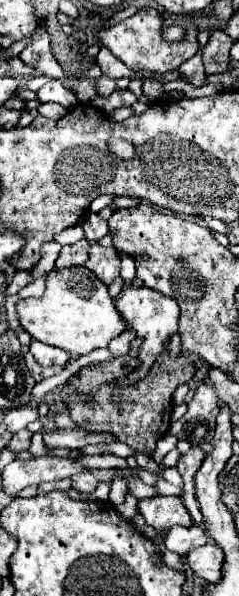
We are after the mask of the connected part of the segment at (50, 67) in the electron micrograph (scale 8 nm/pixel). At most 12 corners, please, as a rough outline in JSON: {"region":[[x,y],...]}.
{"region":[[41,25],[19,53],[35,75],[63,77],[49,47],[49,33]]}

